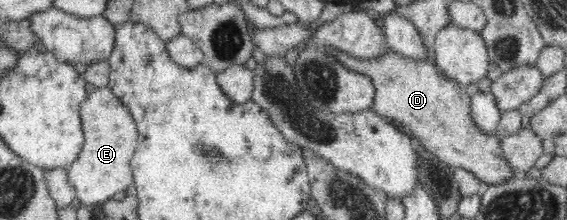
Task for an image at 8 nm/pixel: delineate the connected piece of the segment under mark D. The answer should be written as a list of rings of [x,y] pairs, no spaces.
[[[326,46],[326,51],[351,72],[368,76],[376,90],[372,109],[375,114],[396,126],[402,126],[406,135],[416,138],[427,151],[438,157],[438,161],[452,169],[463,168],[471,172],[485,186],[502,184],[504,180],[519,174],[506,163],[501,141],[496,134],[485,134],[473,120],[471,98],[465,87],[445,78],[431,60],[414,60],[394,51],[380,54],[378,58],[366,59],[352,57],[332,46]]]

